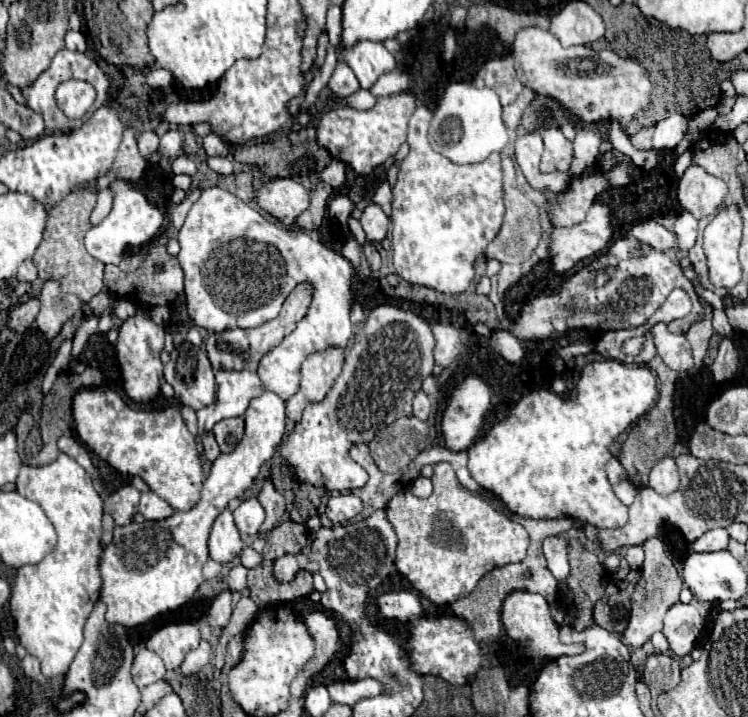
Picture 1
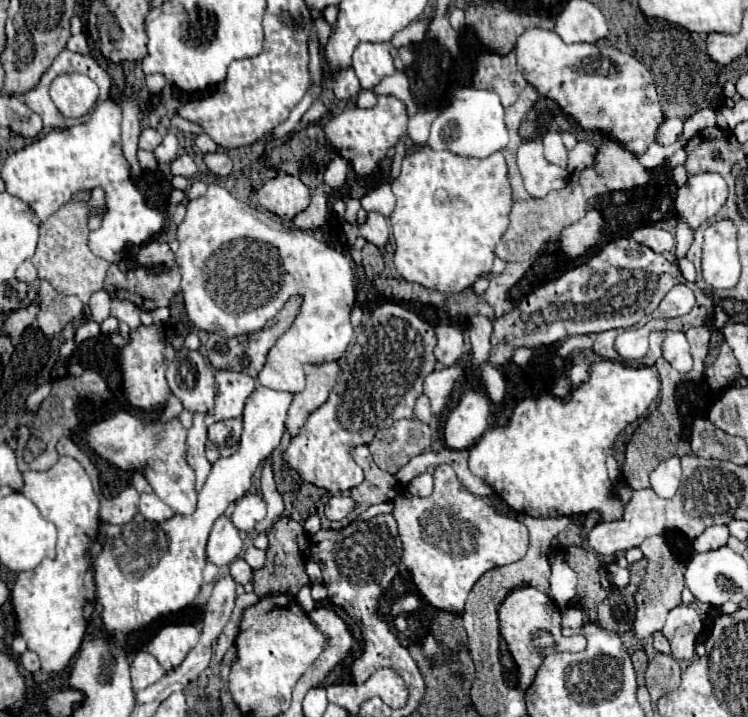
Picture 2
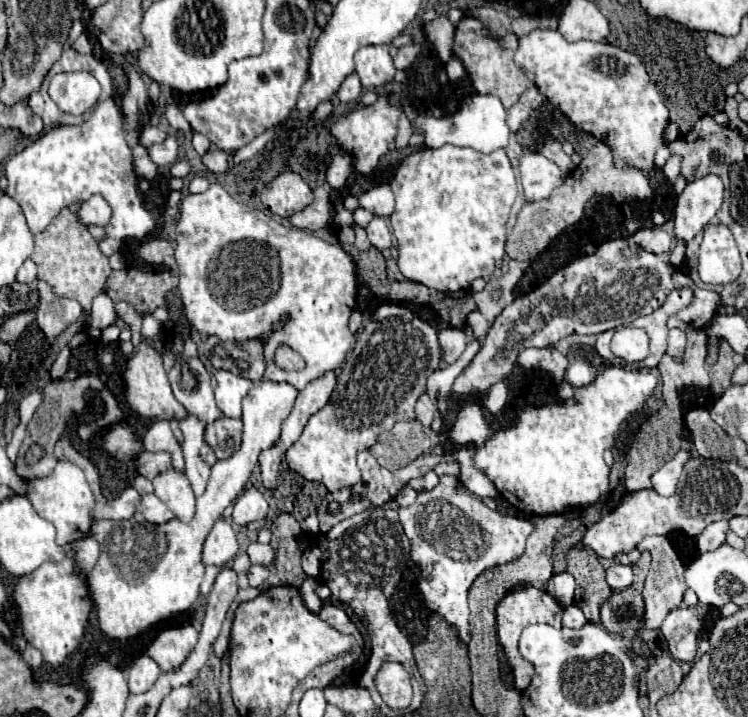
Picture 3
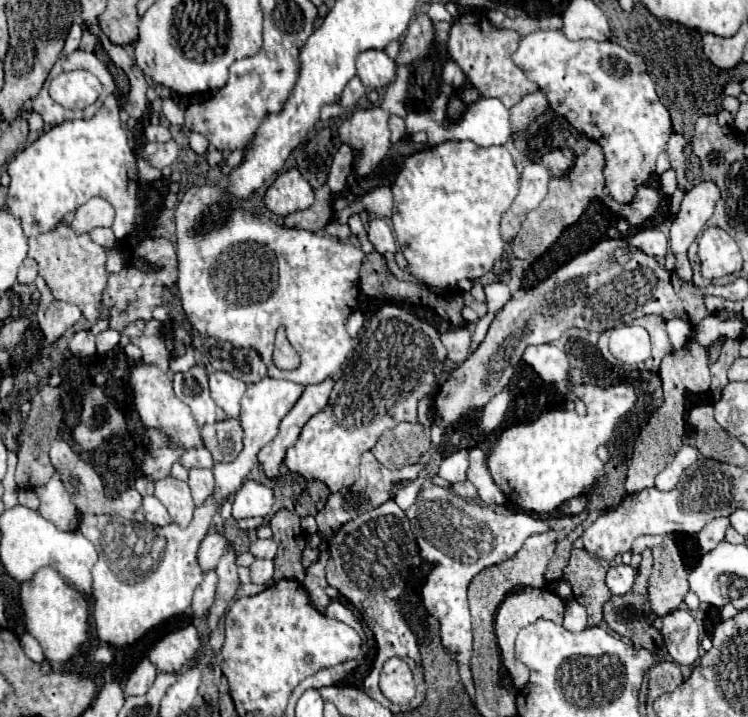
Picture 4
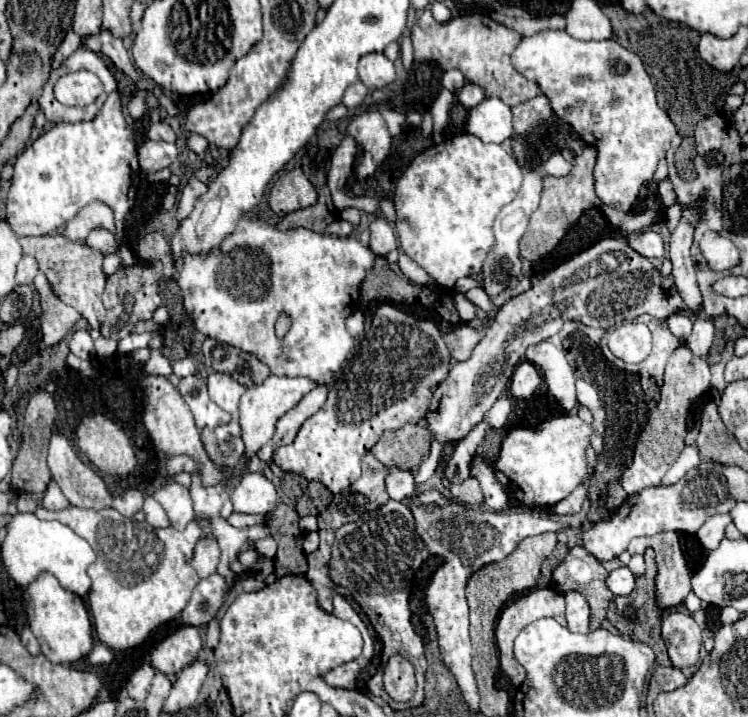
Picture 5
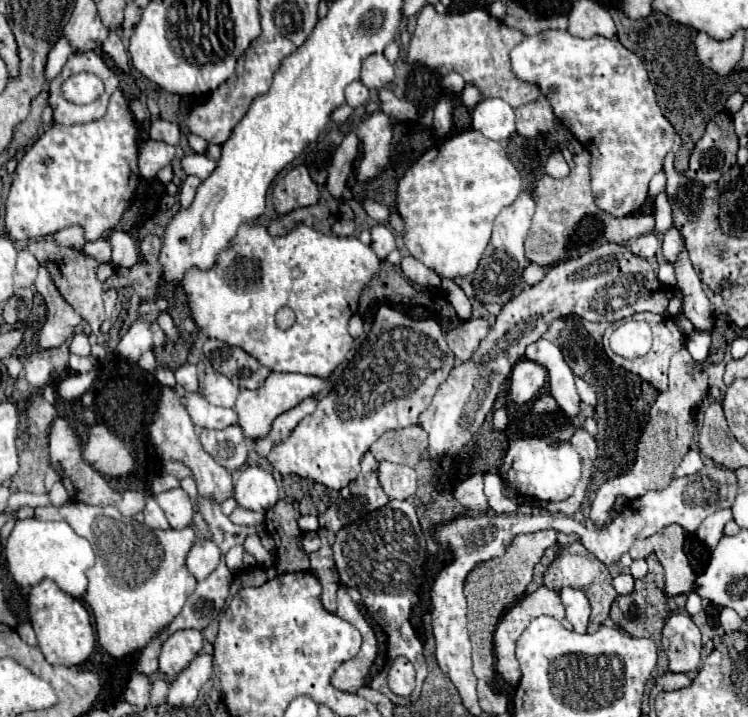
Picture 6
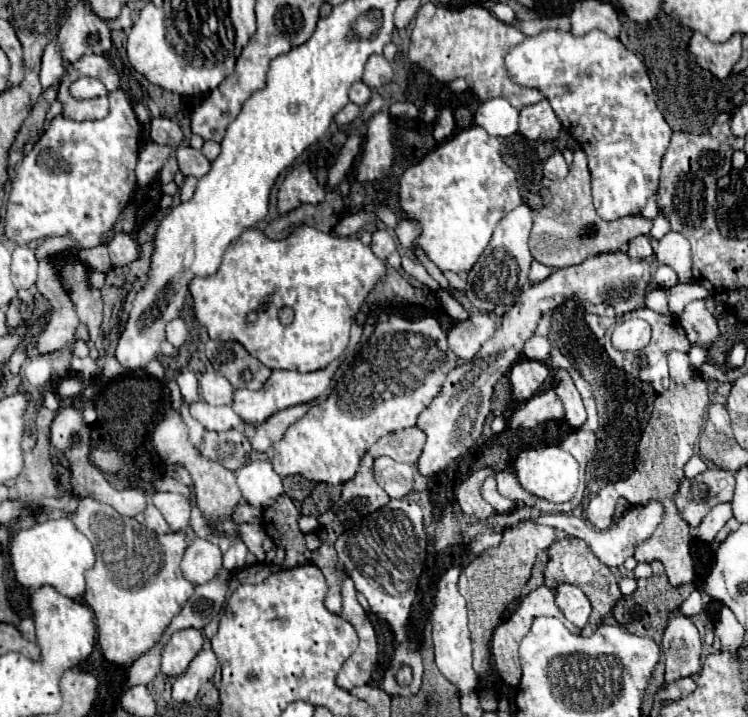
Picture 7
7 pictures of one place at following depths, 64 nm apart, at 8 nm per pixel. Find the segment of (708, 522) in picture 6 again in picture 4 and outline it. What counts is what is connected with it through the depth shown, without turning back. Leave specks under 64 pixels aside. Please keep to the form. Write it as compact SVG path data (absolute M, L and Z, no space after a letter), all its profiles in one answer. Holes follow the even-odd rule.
M716 518L712 522L708 522L700 532L698 532L698 542L702 552L710 552L712 548L716 548L722 540L724 540L724 532L730 526L728 518Z

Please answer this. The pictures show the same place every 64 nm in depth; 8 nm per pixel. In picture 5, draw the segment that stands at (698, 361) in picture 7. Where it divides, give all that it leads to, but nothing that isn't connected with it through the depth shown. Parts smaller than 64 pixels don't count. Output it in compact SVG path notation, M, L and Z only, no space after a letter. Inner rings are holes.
M712 318L694 320L694 330L692 336L686 340L686 346L690 346L698 356L706 356L712 346L712 332L716 332Z

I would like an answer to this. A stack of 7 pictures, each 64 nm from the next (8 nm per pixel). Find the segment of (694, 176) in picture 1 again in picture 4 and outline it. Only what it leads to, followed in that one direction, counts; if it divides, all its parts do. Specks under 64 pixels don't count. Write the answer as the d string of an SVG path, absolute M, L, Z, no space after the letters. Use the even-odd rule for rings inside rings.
M700 182L690 188L680 204L680 210L670 228L670 248L676 256L676 272L684 282L692 282L690 262L686 258L688 246L704 230L706 222L714 214L720 190L716 182Z

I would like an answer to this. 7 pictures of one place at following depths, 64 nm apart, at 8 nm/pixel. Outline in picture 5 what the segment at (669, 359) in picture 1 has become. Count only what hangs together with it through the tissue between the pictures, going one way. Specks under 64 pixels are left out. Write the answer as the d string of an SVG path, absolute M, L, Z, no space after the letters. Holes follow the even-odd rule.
M676 314L676 316L668 318L668 328L684 344L686 338L690 336L690 332L692 332L692 320L688 320L686 316L678 316Z

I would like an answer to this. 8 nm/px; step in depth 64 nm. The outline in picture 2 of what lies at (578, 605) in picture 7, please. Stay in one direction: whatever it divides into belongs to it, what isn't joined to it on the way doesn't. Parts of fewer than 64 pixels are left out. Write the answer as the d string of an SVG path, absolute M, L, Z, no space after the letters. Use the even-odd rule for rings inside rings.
M576 608L564 610L564 614L562 614L562 626L568 626L568 628L580 628L580 626L582 626L582 612L576 610Z

